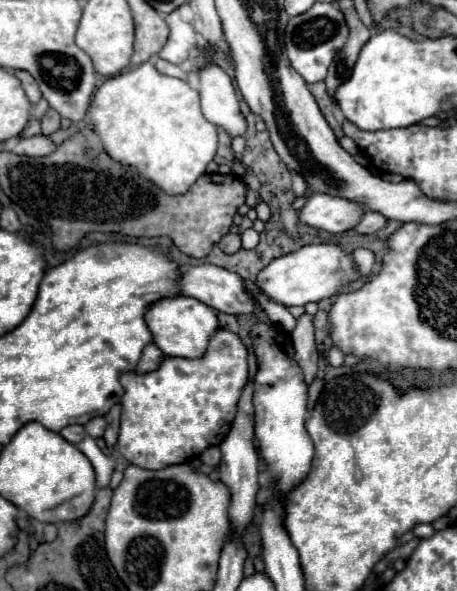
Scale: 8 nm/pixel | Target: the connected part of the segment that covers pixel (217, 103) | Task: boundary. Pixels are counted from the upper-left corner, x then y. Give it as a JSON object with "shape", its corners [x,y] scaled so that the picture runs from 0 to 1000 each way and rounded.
{"shape":[[[455,105],[433,118],[442,193],[473,213],[486,213],[503,230],[538,223],[538,203],[525,190],[516,152],[490,115]]]}

